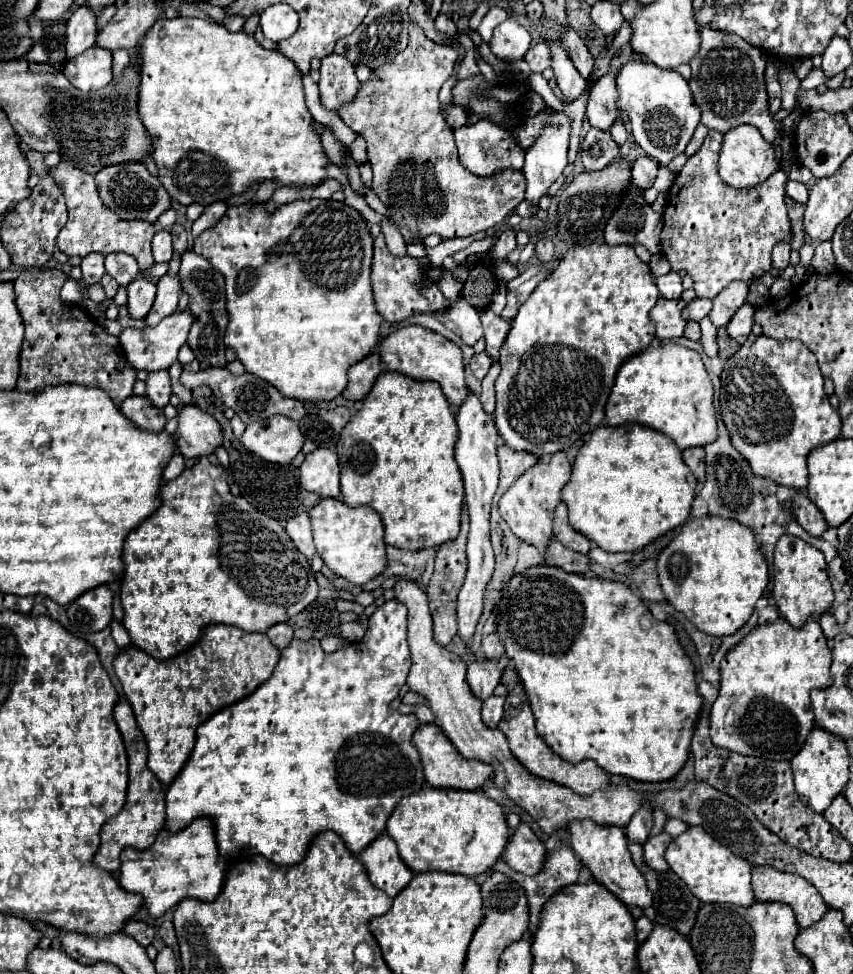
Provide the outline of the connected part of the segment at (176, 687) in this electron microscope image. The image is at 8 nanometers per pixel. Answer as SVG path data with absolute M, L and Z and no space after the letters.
M231 625L207 627L195 647L167 661L157 661L133 645L121 651L115 659L115 673L147 741L147 765L163 785L171 785L187 763L197 727L267 681L275 669L275 655L279 661L281 651L265 633L245 633Z

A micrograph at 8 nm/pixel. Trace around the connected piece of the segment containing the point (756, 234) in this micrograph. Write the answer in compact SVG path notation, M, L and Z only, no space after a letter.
M709 131L703 149L689 157L683 171L677 173L673 187L669 189L667 205L665 205L665 225L661 231L661 251L671 263L671 271L685 271L693 279L693 289L697 297L715 299L731 281L759 281L771 269L771 251L779 241L791 243L791 221L787 219L785 207L785 183L787 175L783 171L769 177L763 185L755 189L731 189L719 173L717 159L723 143L721 131Z

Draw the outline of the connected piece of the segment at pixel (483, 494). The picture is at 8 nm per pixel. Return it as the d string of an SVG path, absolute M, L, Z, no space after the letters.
M469 393L467 401L463 401L463 405L455 411L455 419L459 425L459 441L455 445L455 459L463 473L465 505L469 511L469 539L467 539L469 569L467 569L467 579L457 597L457 621L459 621L459 637L463 639L465 645L469 645L475 633L477 621L481 617L481 611L483 611L483 593L495 571L495 555L493 555L493 547L489 539L489 511L491 511L491 501L497 491L497 479L499 479L499 463L495 455L495 449L497 449L495 441L499 437L499 431L495 427L493 417L483 411L479 397L475 393Z

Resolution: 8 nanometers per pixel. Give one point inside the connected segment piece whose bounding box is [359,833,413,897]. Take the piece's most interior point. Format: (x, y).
(387, 871)

